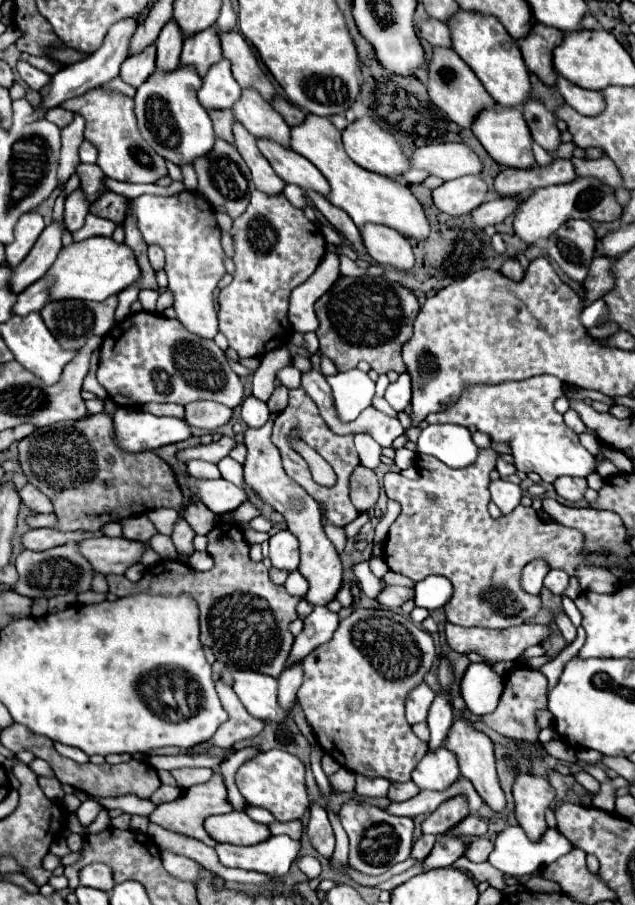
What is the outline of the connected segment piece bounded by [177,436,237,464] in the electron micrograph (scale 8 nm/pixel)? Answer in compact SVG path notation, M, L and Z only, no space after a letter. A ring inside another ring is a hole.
M221 436L219 442L211 442L209 446L199 444L199 446L195 446L195 448L187 448L187 450L179 452L179 454L177 454L177 460L181 460L181 462L189 462L189 460L199 458L199 460L205 460L205 462L213 462L213 464L217 464L217 462L219 462L221 458L225 458L235 446L237 446L235 438Z

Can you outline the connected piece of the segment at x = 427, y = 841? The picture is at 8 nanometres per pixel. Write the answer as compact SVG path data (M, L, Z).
M421 836L421 838L413 844L413 852L411 852L411 856L413 856L415 860L423 860L423 858L427 858L429 852L431 852L431 848L433 848L433 844L435 844L435 836Z

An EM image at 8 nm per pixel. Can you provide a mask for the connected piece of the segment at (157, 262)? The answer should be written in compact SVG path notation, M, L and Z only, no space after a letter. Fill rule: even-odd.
M149 246L149 262L151 262L151 268L157 272L157 270L163 270L163 250L159 246Z

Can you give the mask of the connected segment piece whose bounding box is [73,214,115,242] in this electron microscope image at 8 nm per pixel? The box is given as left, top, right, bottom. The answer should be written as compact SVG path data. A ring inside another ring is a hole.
M87 214L85 226L81 230L73 232L73 240L75 242L81 242L81 240L91 238L91 236L111 236L113 232L115 232L115 224L111 220L105 220L105 218Z

